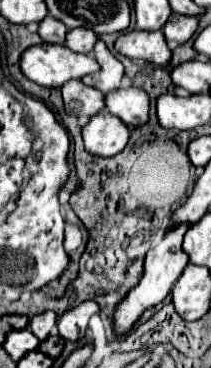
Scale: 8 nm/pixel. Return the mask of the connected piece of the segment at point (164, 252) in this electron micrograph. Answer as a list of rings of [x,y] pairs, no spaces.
[[[181,222],[181,224],[173,226],[171,230],[167,230],[167,232],[163,234],[161,242],[155,244],[155,246],[147,252],[147,258],[145,258],[145,274],[143,274],[139,286],[135,286],[135,288],[127,294],[125,302],[119,302],[119,306],[117,306],[117,312],[115,312],[115,330],[117,330],[119,334],[127,332],[127,330],[135,324],[135,320],[141,316],[141,312],[145,312],[145,310],[151,308],[153,304],[163,302],[163,298],[171,292],[173,284],[177,282],[177,278],[181,276],[183,268],[185,268],[187,262],[189,262],[187,254],[185,254],[183,248],[181,248],[183,234],[187,232],[189,226],[191,226],[189,222]]]

